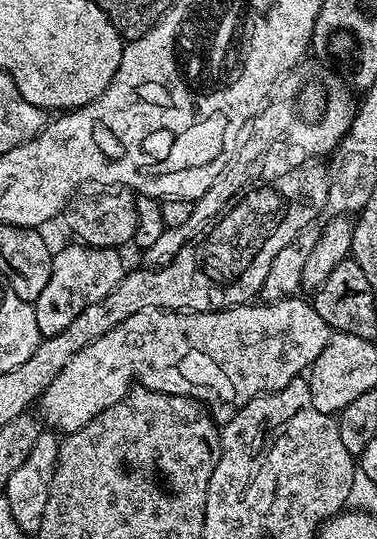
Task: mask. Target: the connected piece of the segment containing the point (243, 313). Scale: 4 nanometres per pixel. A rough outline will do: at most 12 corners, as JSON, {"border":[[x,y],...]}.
{"border":[[299,296],[133,312],[37,403],[64,435],[135,383],[226,424],[332,335]]}

